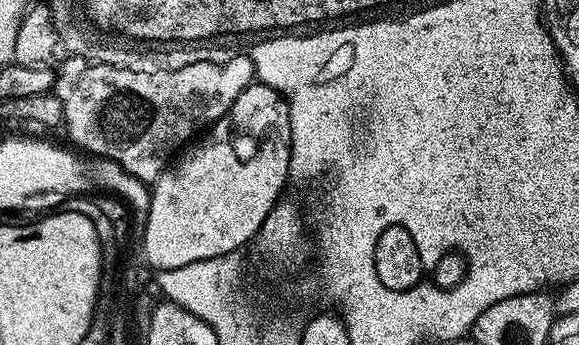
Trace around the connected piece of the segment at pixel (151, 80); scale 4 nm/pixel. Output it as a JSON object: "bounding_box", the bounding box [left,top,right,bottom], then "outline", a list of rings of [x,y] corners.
{"bounding_box":[53,54,256,186],"outline":[[[75,54],[67,58],[63,69],[58,69],[53,95],[63,107],[62,127],[67,128],[68,138],[77,147],[92,152],[92,157],[119,163],[125,171],[143,180],[148,186],[154,185],[172,157],[184,147],[182,144],[186,140],[194,141],[204,129],[216,124],[229,110],[229,106],[233,106],[233,102],[237,102],[240,94],[256,79],[255,64],[247,54],[235,56],[224,64],[199,60],[196,64],[187,64],[172,72],[138,72],[135,68],[90,64],[89,61],[91,60]]]}

